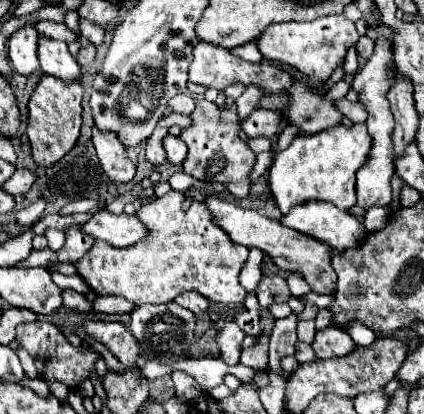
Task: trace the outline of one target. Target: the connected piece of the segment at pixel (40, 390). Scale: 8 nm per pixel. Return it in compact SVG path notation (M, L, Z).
M23 377L23 379L19 381L19 385L24 387L30 387L40 397L47 398L49 397L49 395L51 395L51 391L47 383L43 379L29 379L29 377Z

